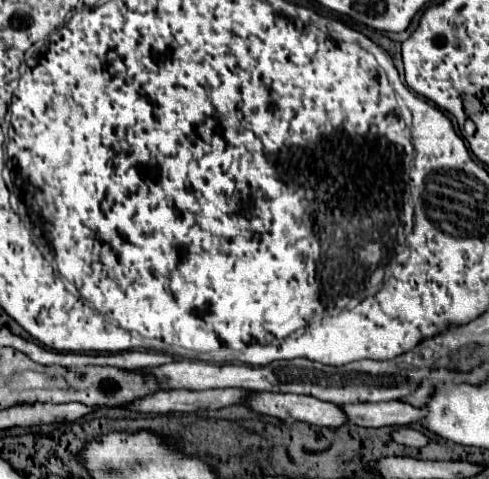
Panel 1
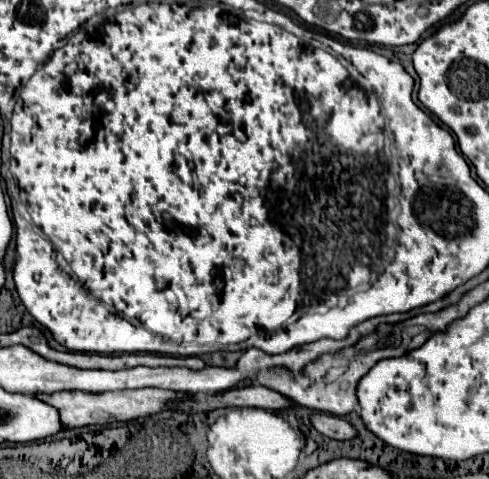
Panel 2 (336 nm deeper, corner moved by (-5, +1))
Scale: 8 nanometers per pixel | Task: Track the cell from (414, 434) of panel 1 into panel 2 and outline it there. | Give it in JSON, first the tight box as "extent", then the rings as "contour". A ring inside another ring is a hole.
{"extent":[310,414,356,440],"contour":[[[314,414],[310,420],[312,420],[314,428],[328,438],[334,438],[334,440],[356,438],[356,428],[350,422],[346,422],[344,418],[330,416],[330,414]]]}

